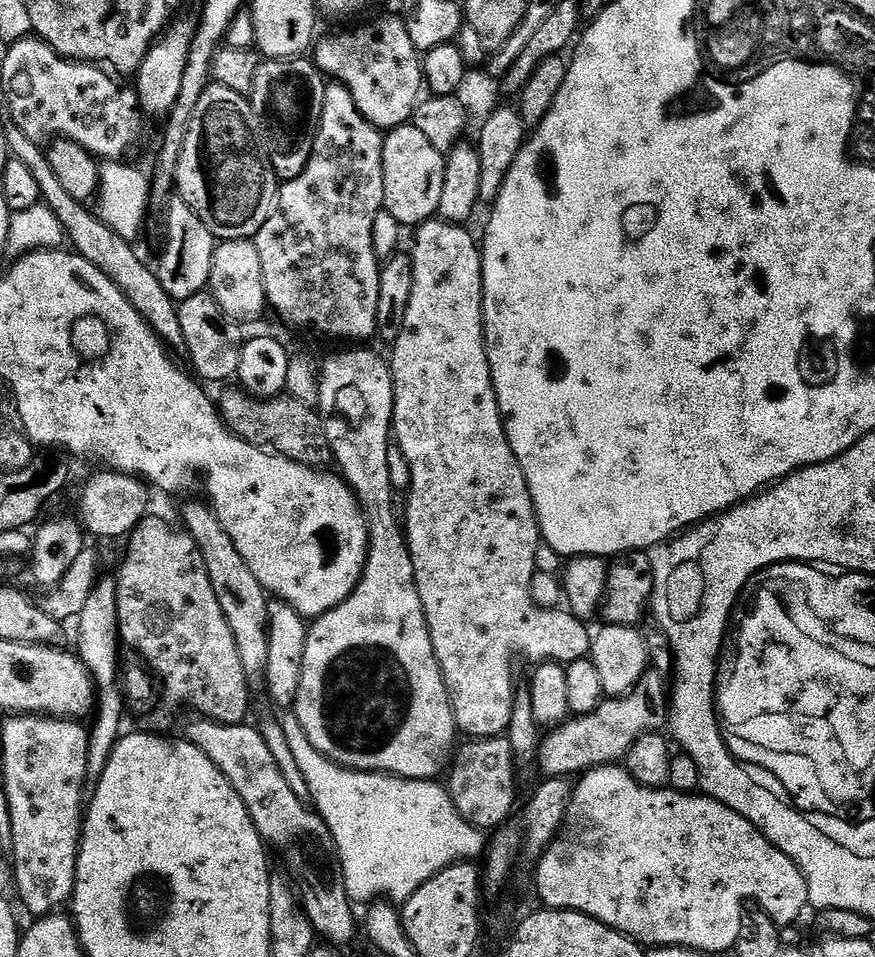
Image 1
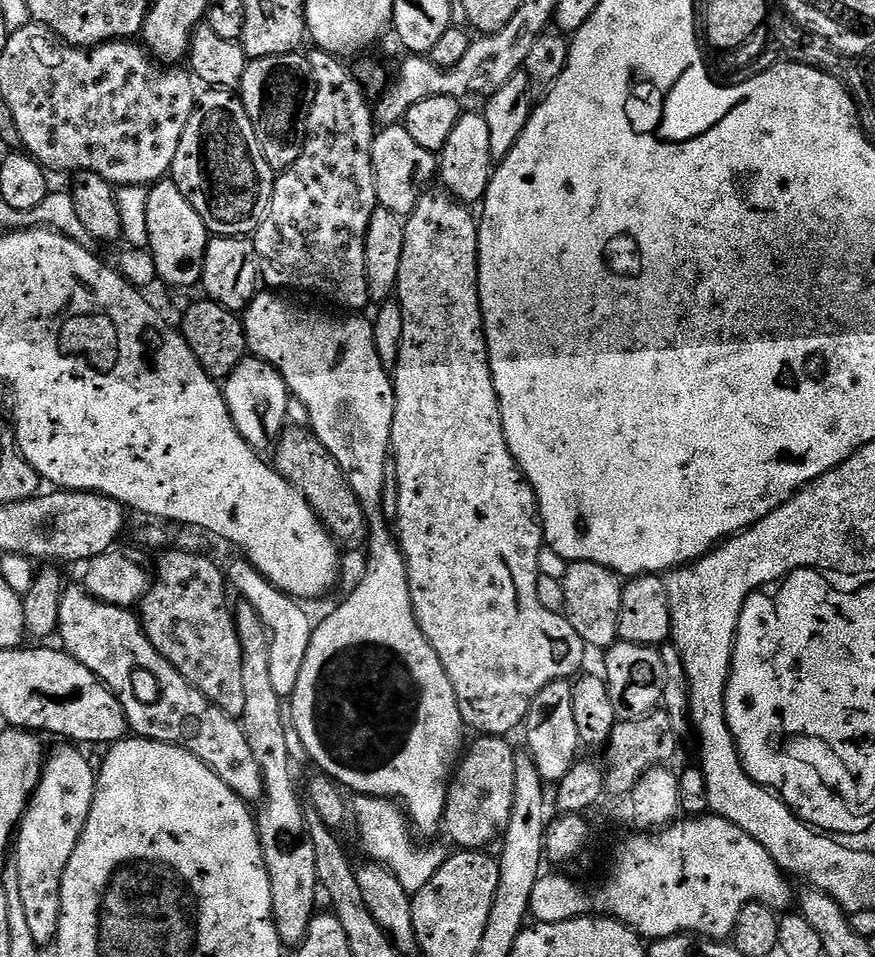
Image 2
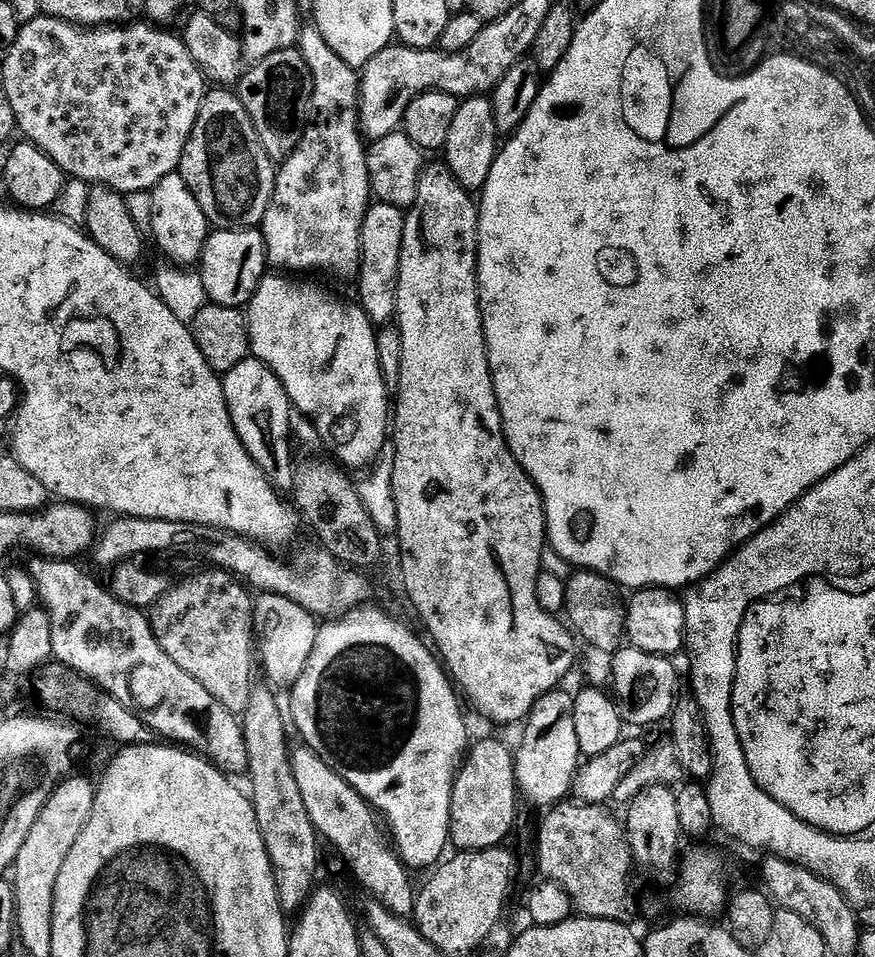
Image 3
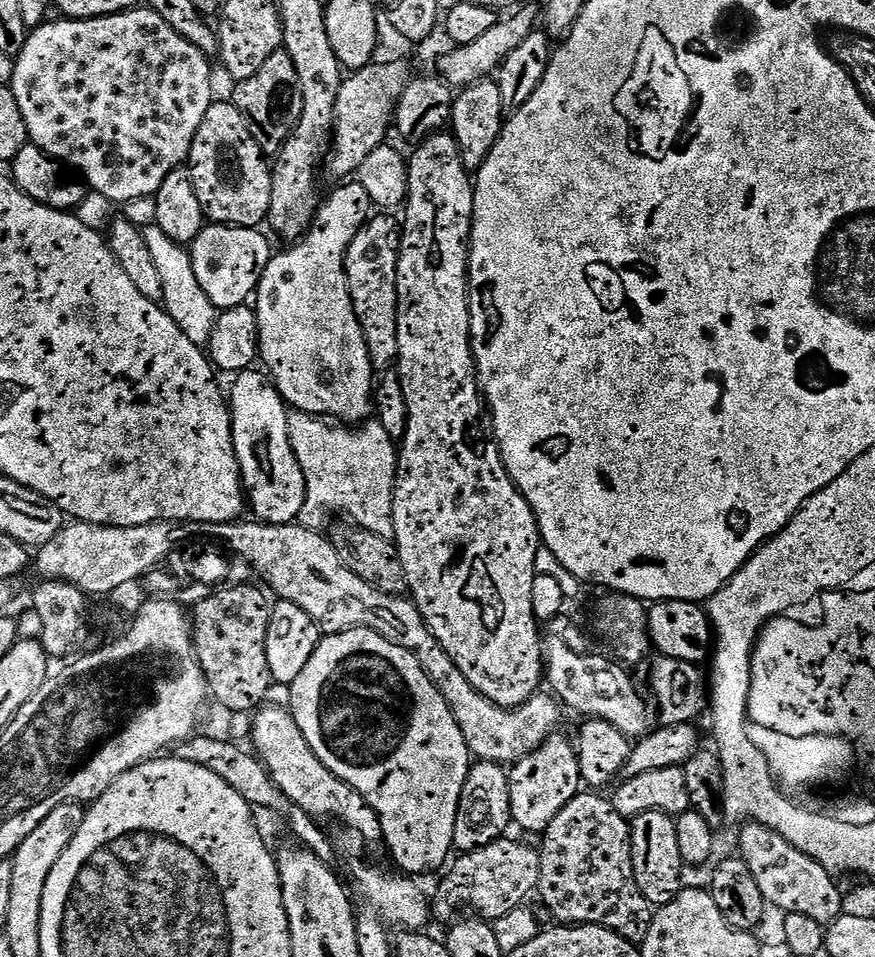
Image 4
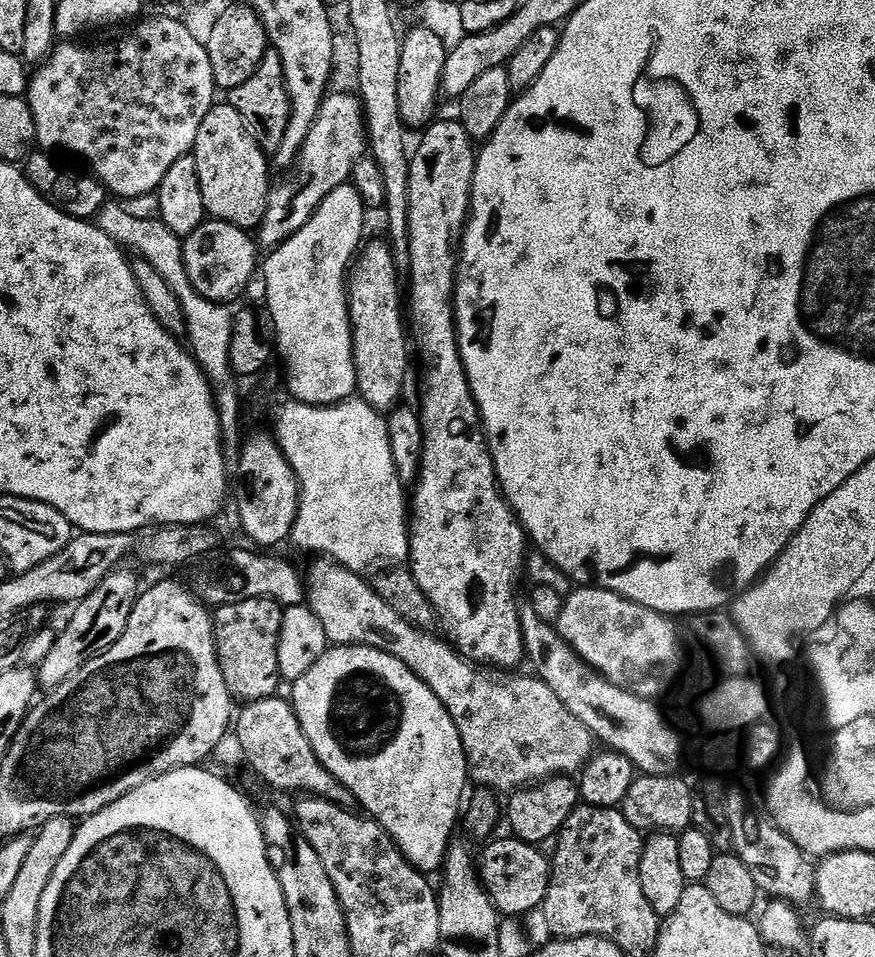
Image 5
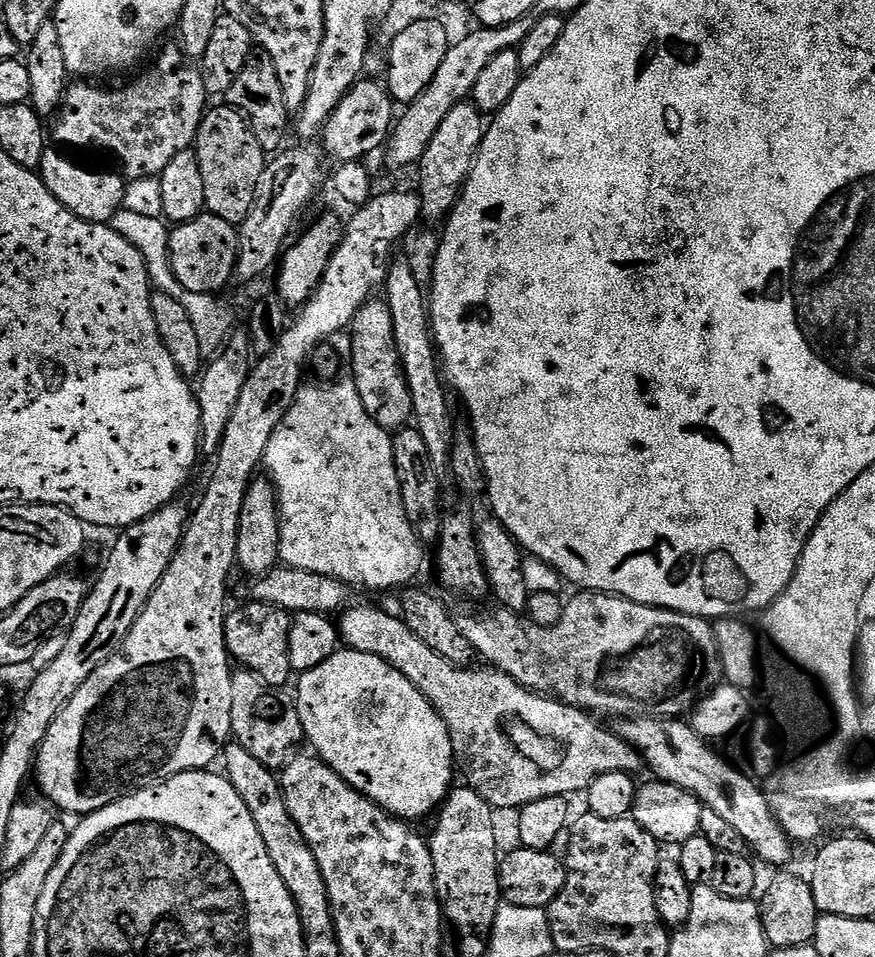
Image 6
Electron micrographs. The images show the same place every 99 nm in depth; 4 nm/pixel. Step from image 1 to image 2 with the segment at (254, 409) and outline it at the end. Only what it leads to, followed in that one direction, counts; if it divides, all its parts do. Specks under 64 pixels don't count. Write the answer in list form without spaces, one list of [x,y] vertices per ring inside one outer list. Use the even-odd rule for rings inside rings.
[[[288,426],[280,433],[275,456],[276,471],[303,493],[341,549],[363,549],[368,542],[368,519],[334,454],[330,454],[330,450],[326,450],[326,446],[322,446],[322,442],[307,427]]]

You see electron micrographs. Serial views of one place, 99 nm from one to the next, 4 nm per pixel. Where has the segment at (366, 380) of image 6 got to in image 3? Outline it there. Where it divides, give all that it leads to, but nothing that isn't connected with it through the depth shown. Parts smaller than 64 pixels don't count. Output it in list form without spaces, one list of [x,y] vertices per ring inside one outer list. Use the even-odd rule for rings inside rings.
[[[373,203],[362,222],[360,235],[360,297],[358,303],[373,325],[384,326],[396,315],[396,287],[402,258],[405,209]]]

